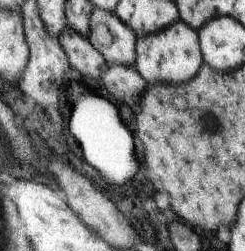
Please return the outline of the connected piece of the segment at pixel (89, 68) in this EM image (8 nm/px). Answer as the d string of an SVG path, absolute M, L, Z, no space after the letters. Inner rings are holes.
M66 26L59 35L60 45L67 53L72 69L80 71L82 81L95 88L100 87L100 77L107 61L85 35Z

